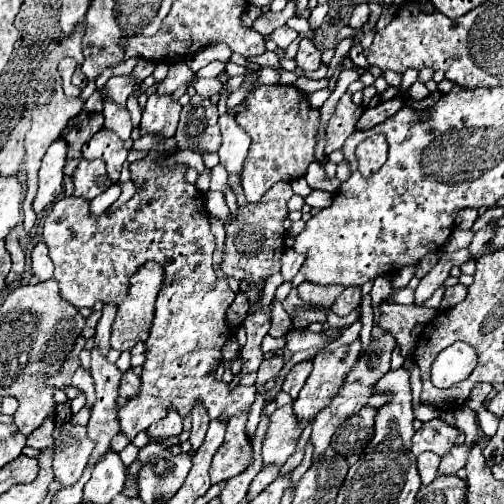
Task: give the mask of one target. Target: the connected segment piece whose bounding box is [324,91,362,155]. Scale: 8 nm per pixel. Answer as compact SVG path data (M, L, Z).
M346 91L334 109L334 115L330 117L330 121L324 127L324 131L326 131L324 155L330 155L344 145L348 135L354 131L360 115L362 115L362 107L356 107L352 103L352 93Z

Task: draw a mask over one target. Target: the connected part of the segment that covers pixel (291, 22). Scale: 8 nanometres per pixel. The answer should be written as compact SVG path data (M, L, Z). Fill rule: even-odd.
M295 16L289 19L286 24L297 32L303 33L308 39L313 39L314 32L310 29L308 20Z

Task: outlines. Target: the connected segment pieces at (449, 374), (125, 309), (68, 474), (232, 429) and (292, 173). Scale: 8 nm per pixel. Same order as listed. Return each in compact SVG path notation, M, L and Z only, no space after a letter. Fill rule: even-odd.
M454 343L446 347L432 363L434 387L446 389L466 379L478 363L476 359L476 351L468 343Z
M148 261L144 263L136 275L130 279L130 287L128 287L128 295L124 299L122 305L118 305L118 313L116 319L112 323L112 337L110 337L110 345L112 349L118 351L130 351L136 343L144 343L150 335L150 327L152 327L152 319L154 319L154 303L158 297L158 291L162 287L164 281L164 267L156 261Z
M70 421L54 429L54 475L62 487L74 485L88 463L88 457L94 449L94 441L88 439L86 427L72 425Z
M238 415L228 421L226 439L216 451L208 471L212 485L244 473L252 463L252 445L246 435L246 419L246 415Z
M270 85L270 87L256 87L244 103L248 105L246 113L238 113L238 125L250 135L252 145L242 167L242 185L246 199L250 203L258 203L260 197L276 183L276 181L294 181L306 175L306 169L312 161L316 161L316 135L320 129L320 109L314 109L308 97L298 91L294 85Z

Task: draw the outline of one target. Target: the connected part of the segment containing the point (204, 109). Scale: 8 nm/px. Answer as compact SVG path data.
M194 95L188 105L182 107L178 131L174 135L180 149L206 149L218 151L220 131L218 131L218 109L216 105L200 95Z

